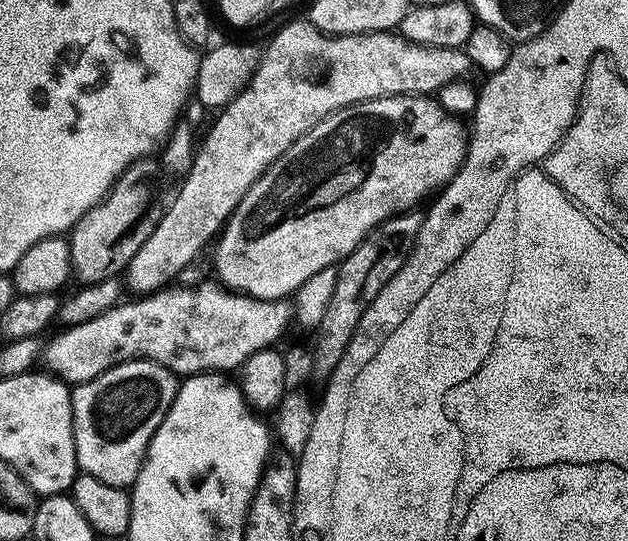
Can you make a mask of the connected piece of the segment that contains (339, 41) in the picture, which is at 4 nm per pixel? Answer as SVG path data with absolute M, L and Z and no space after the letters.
M301 21L301 23L288 23L272 40L265 46L262 51L262 58L253 73L252 79L244 87L244 92L236 99L231 99L228 106L219 112L220 115L212 123L212 128L208 131L208 136L204 139L204 144L195 148L192 156L192 167L183 176L184 184L180 187L180 192L173 197L165 206L164 215L158 221L158 225L154 229L154 233L150 237L146 237L142 249L138 249L138 253L134 253L134 257L128 262L126 268L127 284L129 283L138 291L138 293L155 293L161 289L167 288L169 284L176 281L182 269L185 269L192 261L202 255L203 247L213 242L219 236L223 226L234 213L234 209L242 201L242 197L246 197L246 193L250 193L250 189L262 177L262 173L266 173L266 169L270 165L274 165L274 161L278 161L278 157L282 157L282 153L286 153L286 149L290 149L302 136L310 129L314 129L314 125L318 125L318 121L322 121L326 116L332 115L335 111L341 111L344 107L353 107L356 103L365 103L371 99L381 99L382 97L390 97L391 95L426 95L435 96L441 89L463 80L467 71L473 70L472 62L466 57L466 53L458 47L422 47L417 43L411 43L401 38L399 34L389 33L386 31L375 31L369 35L325 35L323 31L317 29L313 23Z

